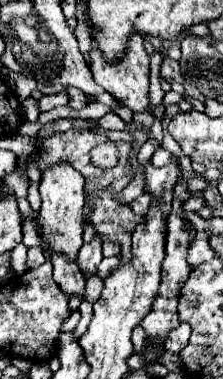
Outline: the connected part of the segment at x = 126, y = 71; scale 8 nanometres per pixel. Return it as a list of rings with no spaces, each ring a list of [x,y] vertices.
[[[134,34],[134,36],[130,38],[130,46],[128,46],[126,56],[124,56],[120,62],[116,62],[116,64],[106,62],[106,60],[100,56],[100,52],[94,48],[94,42],[92,42],[92,66],[90,66],[90,68],[92,68],[92,74],[94,74],[94,82],[100,84],[110,96],[114,96],[114,100],[118,100],[122,106],[130,108],[132,112],[150,110],[150,114],[152,114],[154,118],[164,120],[164,106],[162,106],[162,104],[158,104],[158,106],[154,106],[154,108],[150,106],[150,98],[148,98],[150,58],[148,58],[148,54],[146,54],[146,50],[144,50],[144,40],[142,40],[138,34]]]

